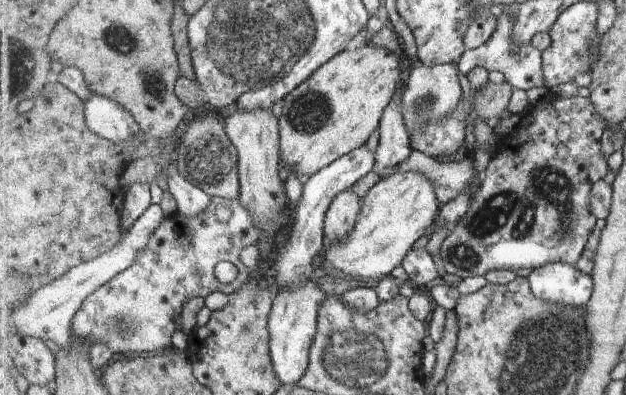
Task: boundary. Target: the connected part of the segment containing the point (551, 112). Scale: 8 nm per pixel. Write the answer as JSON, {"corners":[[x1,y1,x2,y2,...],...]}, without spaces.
{"corners":[[553,93,541,98,532,109,532,121,504,141,475,191,468,213,441,244,446,273,461,280,486,276,494,270,534,269,548,263,579,263,595,231,598,219,591,211,592,187,608,175,603,154,603,136,608,123,589,97,559,97]]}

